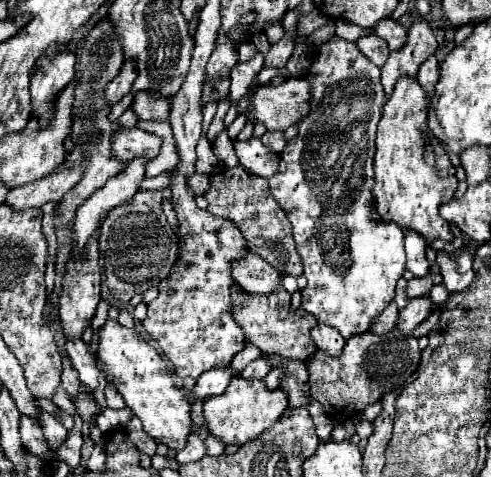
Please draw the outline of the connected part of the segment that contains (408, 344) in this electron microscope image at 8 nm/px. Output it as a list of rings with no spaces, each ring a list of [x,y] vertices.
[[[364,333],[346,341],[340,357],[330,357],[324,351],[316,351],[306,361],[310,373],[310,393],[332,417],[354,417],[364,413],[366,405],[378,403],[386,393],[404,389],[420,365],[422,349],[416,337],[410,335],[374,335]]]

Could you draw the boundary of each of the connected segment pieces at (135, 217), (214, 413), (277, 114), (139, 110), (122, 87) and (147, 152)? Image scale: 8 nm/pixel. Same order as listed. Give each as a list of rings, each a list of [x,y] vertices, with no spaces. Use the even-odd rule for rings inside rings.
[[[138,191],[134,199],[118,205],[118,209],[112,209],[108,213],[100,227],[100,257],[104,259],[106,285],[114,299],[118,299],[120,303],[128,303],[134,295],[156,287],[162,279],[168,277],[178,259],[178,237],[166,221],[166,215],[162,213],[162,191]]]
[[[234,377],[222,395],[208,397],[204,401],[204,417],[210,435],[218,437],[226,445],[230,443],[244,445],[246,441],[260,437],[266,429],[270,429],[270,425],[274,425],[274,421],[278,421],[278,417],[284,415],[286,409],[288,409],[286,391],[282,389],[268,391],[264,381],[246,381],[244,377]]]
[[[288,79],[278,87],[262,85],[250,91],[250,107],[244,115],[264,123],[268,131],[284,131],[310,111],[310,93],[306,79]]]
[[[146,91],[138,93],[132,103],[132,111],[146,121],[168,121],[170,115],[170,101],[168,99],[154,99]]]
[[[126,61],[120,69],[120,73],[114,77],[114,81],[110,81],[110,85],[106,85],[106,101],[110,101],[110,107],[116,105],[132,87],[136,77],[136,65],[132,61]]]
[[[138,127],[120,129],[112,141],[112,153],[120,161],[132,161],[134,157],[146,157],[148,161],[152,161],[154,157],[158,157],[160,147],[162,147],[160,137],[150,135]]]

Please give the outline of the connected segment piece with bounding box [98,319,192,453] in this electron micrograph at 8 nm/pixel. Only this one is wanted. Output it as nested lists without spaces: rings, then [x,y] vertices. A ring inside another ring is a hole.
[[[106,321],[100,331],[100,349],[98,357],[106,365],[106,375],[118,387],[120,395],[126,401],[126,407],[136,415],[144,431],[158,443],[164,443],[174,453],[186,447],[188,435],[192,433],[192,415],[190,415],[190,397],[174,385],[172,365],[134,329],[122,327],[118,321]]]

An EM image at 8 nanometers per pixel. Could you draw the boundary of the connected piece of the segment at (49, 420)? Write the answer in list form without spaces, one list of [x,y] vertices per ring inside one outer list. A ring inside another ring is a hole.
[[[42,411],[42,429],[44,429],[44,437],[48,439],[50,449],[58,449],[66,439],[68,439],[68,429],[64,429],[50,413]]]

